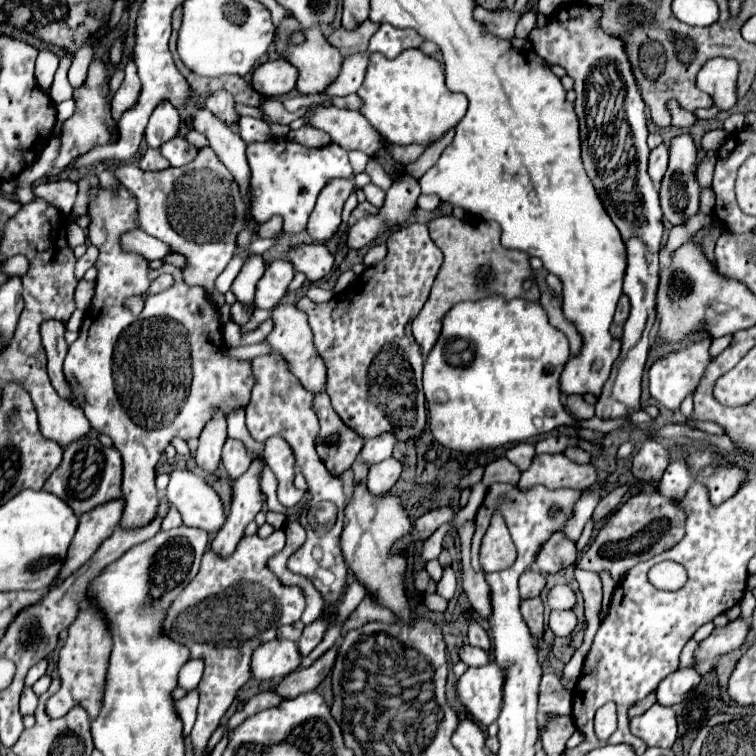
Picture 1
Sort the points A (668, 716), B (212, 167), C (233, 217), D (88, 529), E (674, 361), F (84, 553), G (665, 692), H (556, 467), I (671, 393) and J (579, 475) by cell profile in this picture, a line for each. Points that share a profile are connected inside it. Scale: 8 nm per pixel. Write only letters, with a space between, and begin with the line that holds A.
A
B C
D F
E I
G
H J

